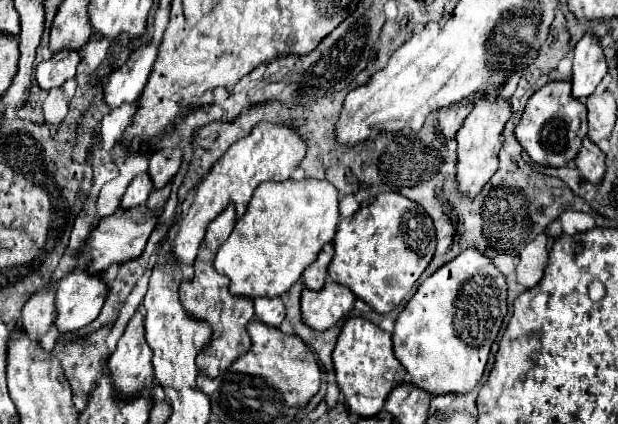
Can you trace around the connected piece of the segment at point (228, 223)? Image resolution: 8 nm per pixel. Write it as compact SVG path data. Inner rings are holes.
M228 206L218 218L214 218L208 228L206 228L206 236L200 244L198 256L194 260L194 278L190 282L184 282L180 286L180 302L186 310L186 314L190 314L196 320L204 320L210 324L212 328L212 342L210 348L198 356L198 368L202 370L204 376L208 378L216 378L222 372L228 370L228 366L232 362L236 362L236 358L240 358L248 348L250 348L250 336L246 332L246 324L254 318L254 306L250 298L240 298L240 296L232 296L228 292L228 278L218 274L212 266L216 250L224 244L224 240L230 236L232 228L236 222L236 210L232 206Z

